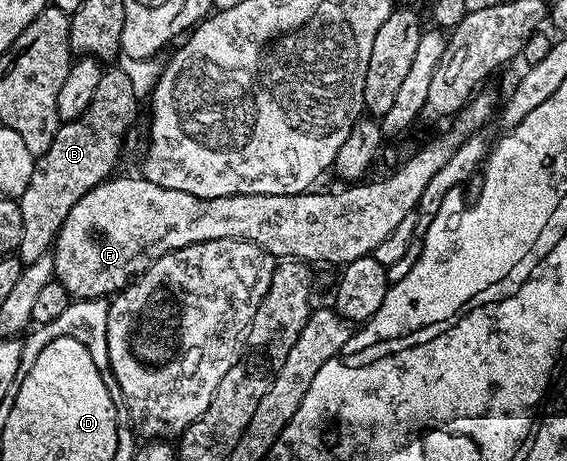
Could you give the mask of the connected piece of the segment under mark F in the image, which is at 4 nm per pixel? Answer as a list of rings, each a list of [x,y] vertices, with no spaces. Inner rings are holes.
[[[476,91],[459,109],[457,119],[451,122],[456,124],[449,125],[416,156],[409,157],[392,176],[387,176],[384,180],[355,182],[350,186],[343,186],[340,192],[308,190],[297,194],[237,194],[225,198],[197,198],[193,194],[185,194],[185,190],[169,190],[165,186],[157,186],[157,182],[149,182],[139,174],[108,178],[89,190],[89,194],[85,194],[85,198],[81,198],[81,202],[77,202],[73,210],[69,210],[69,218],[65,218],[55,238],[55,280],[65,286],[65,290],[76,300],[111,298],[115,293],[122,292],[165,253],[197,242],[221,238],[248,240],[276,258],[306,262],[320,260],[323,264],[336,266],[348,264],[362,256],[370,256],[380,242],[389,238],[389,233],[401,223],[405,214],[416,211],[425,186],[432,181],[433,174],[453,156],[455,148],[461,146],[463,140],[478,133],[483,128],[482,124],[490,118],[491,111],[494,108],[496,111],[497,100],[495,104],[494,94],[483,91]]]

